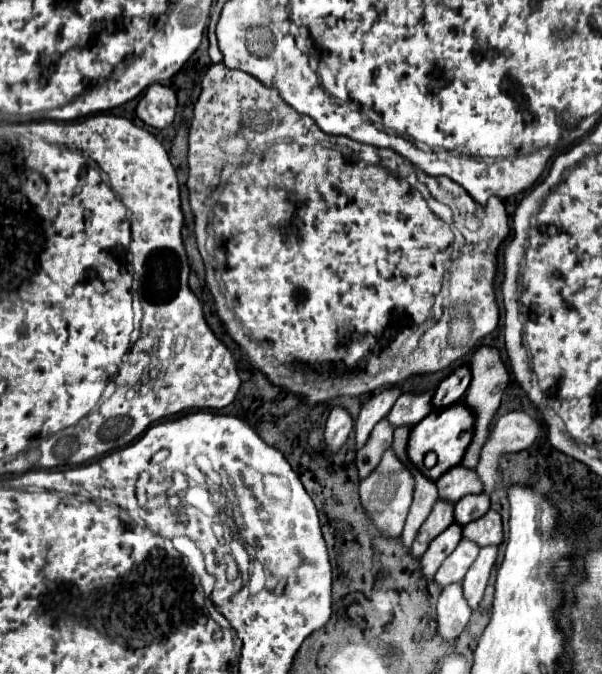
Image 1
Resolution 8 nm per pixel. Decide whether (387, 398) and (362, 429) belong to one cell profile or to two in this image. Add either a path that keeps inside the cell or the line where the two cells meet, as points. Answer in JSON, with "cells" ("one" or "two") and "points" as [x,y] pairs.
{"cells":"one","points":[[382,409]]}

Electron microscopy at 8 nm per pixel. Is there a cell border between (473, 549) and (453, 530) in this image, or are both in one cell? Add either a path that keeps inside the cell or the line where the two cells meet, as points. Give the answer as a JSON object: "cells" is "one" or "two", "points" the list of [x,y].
{"cells":"two","points":[[431,582],[437,570],[441,567],[443,560],[453,553],[453,550],[457,548],[462,539]]}

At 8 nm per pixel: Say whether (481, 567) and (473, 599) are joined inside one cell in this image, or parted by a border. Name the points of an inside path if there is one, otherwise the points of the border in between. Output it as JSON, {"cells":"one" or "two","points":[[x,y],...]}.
{"cells":"one","points":[[473,583]]}

